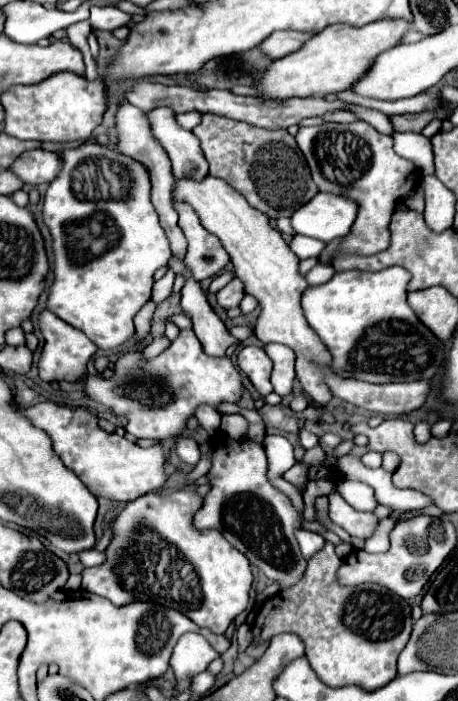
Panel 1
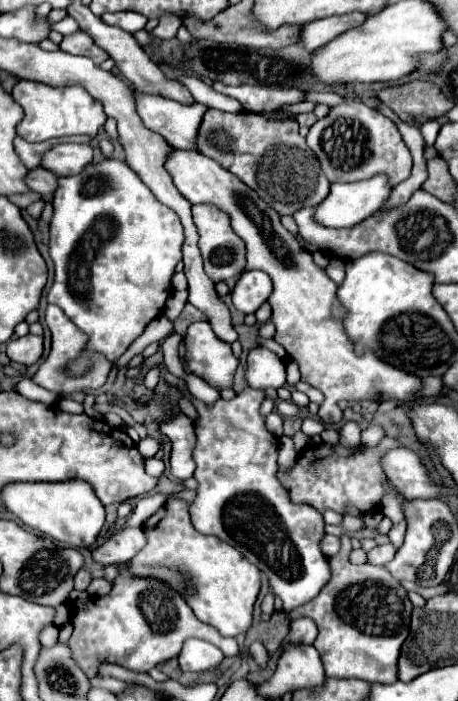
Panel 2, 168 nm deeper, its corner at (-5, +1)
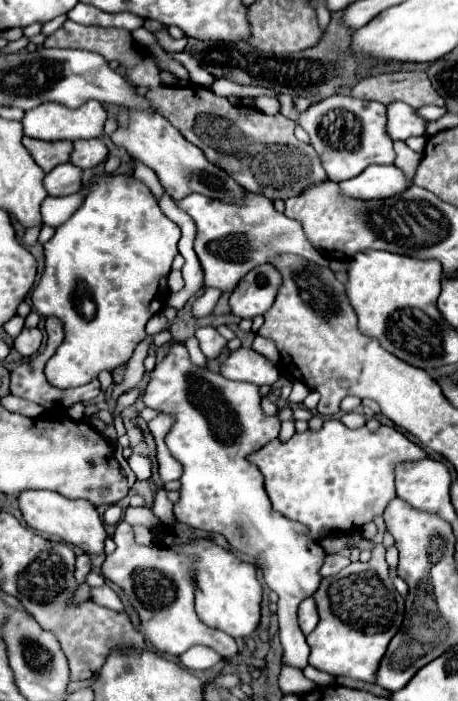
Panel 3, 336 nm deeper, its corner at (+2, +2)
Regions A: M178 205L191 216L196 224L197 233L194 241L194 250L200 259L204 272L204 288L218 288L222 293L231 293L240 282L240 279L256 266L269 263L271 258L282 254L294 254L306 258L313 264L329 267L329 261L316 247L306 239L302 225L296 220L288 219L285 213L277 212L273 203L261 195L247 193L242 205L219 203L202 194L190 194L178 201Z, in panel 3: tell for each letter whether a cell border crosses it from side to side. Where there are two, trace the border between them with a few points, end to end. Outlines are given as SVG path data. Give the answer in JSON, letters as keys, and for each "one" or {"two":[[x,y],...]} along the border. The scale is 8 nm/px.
{"A":"one"}

